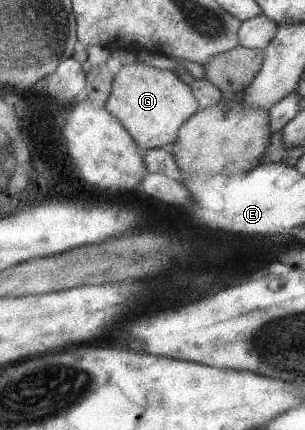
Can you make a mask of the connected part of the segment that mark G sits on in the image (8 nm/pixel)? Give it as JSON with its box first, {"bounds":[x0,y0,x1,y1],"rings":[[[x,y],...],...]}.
{"bounds":[105,62,201,148],"rings":[[[142,62],[122,65],[113,75],[105,110],[120,122],[138,148],[168,148],[174,143],[178,128],[201,108],[190,87],[172,71],[159,69]]]}

